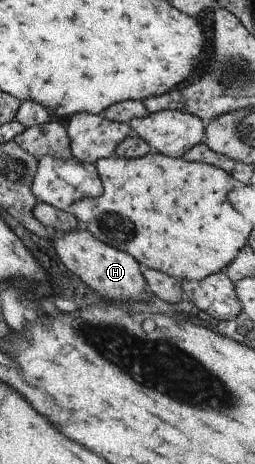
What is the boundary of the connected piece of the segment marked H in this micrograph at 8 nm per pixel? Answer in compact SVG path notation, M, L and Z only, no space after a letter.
M80 227L70 234L56 232L54 248L64 262L64 266L71 270L84 282L104 298L104 300L116 300L116 302L130 302L130 300L146 300L152 293L147 288L147 283L138 267L139 262L126 251L117 249L100 239L97 239L90 231Z

